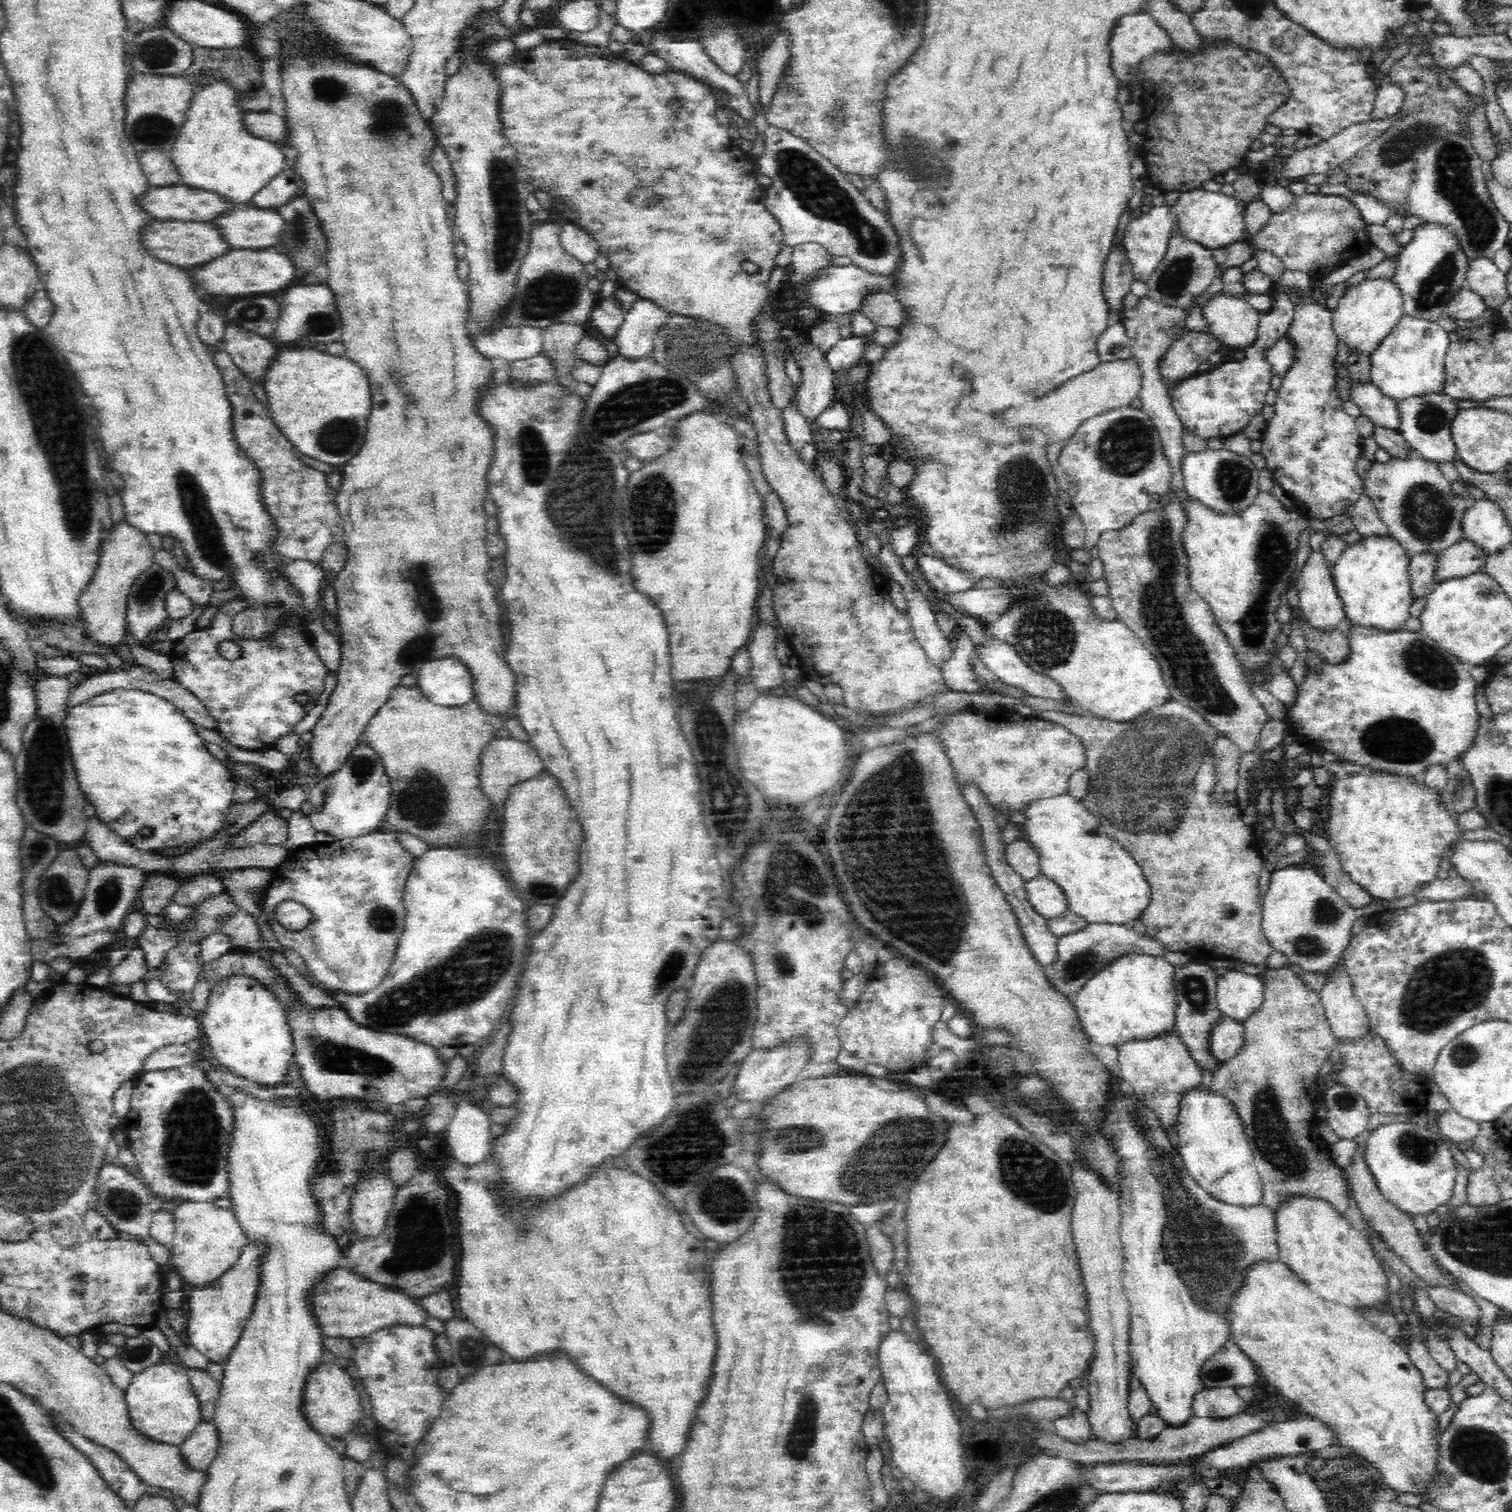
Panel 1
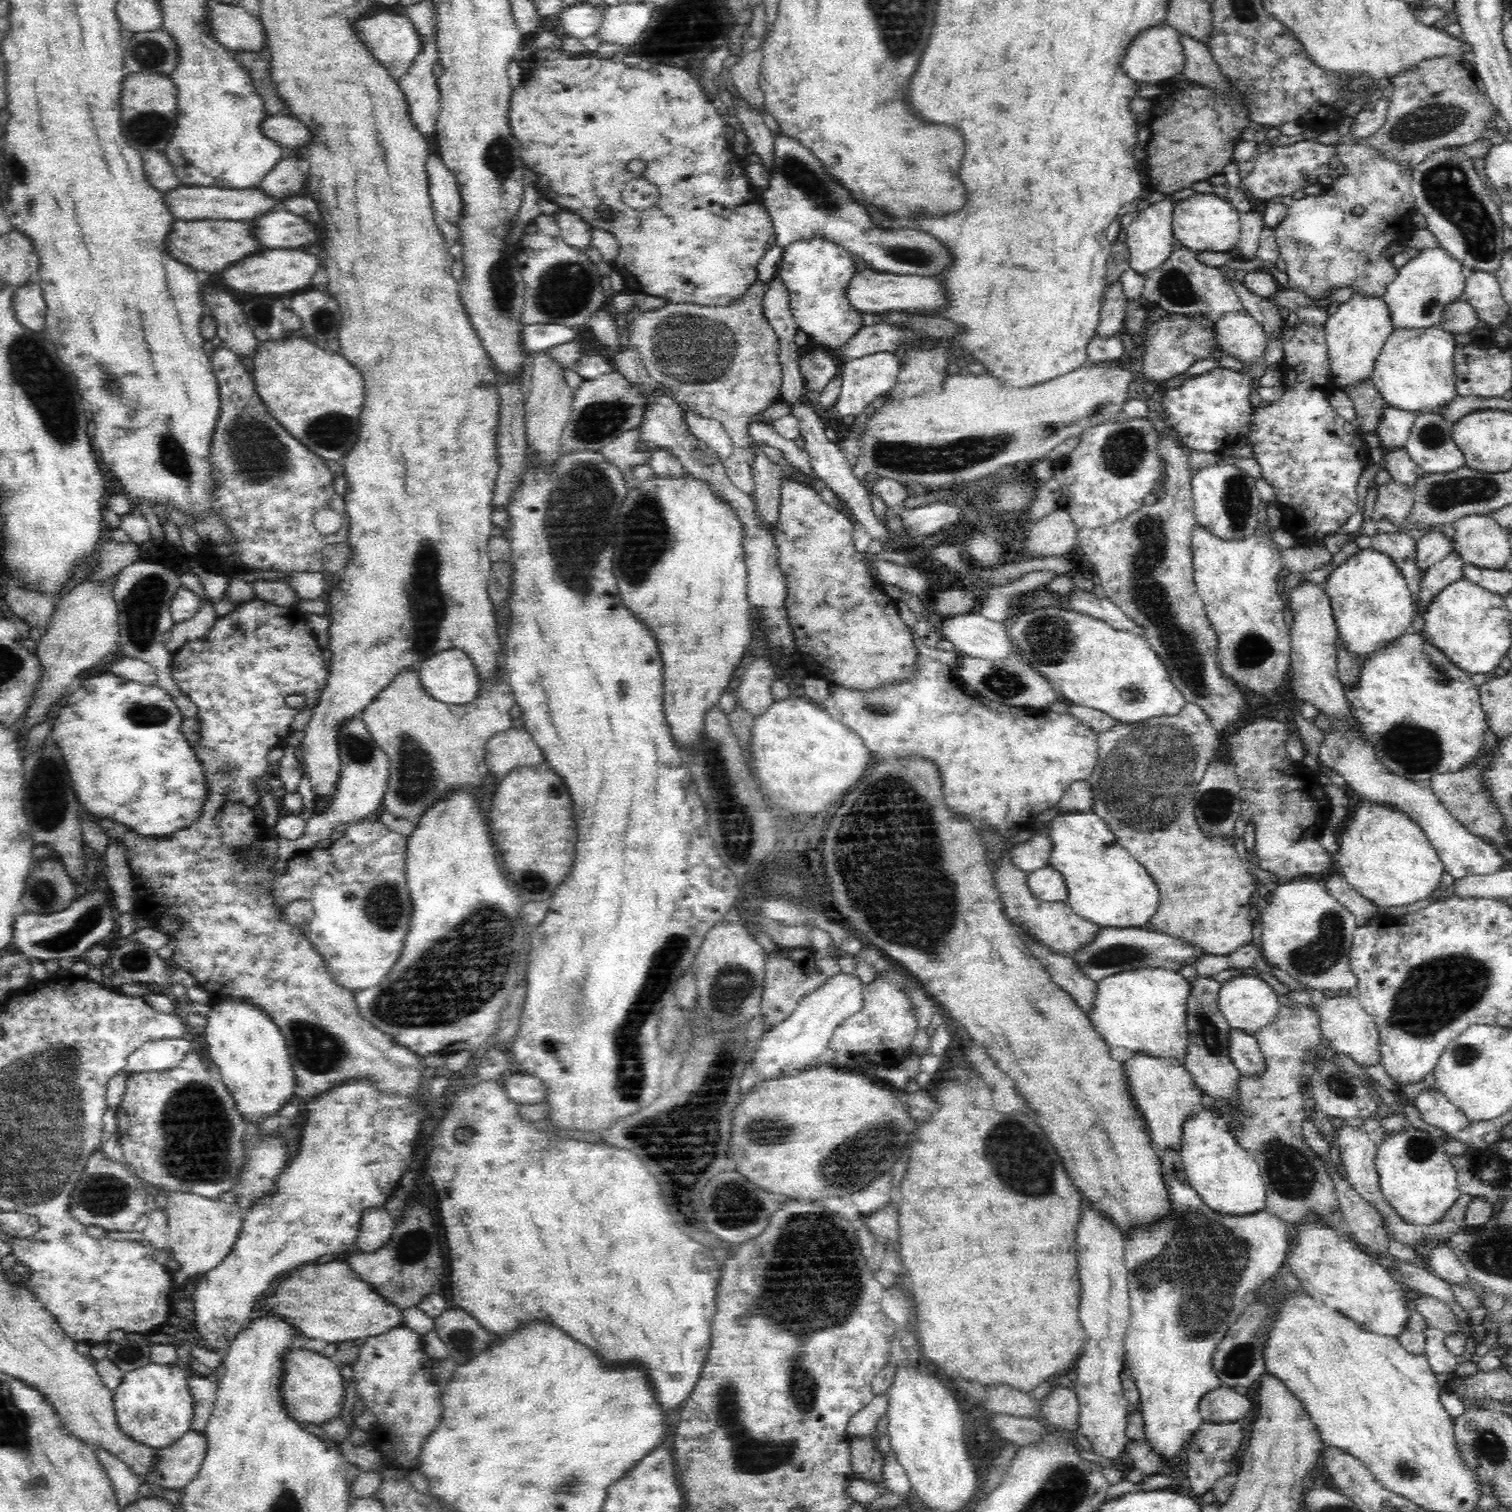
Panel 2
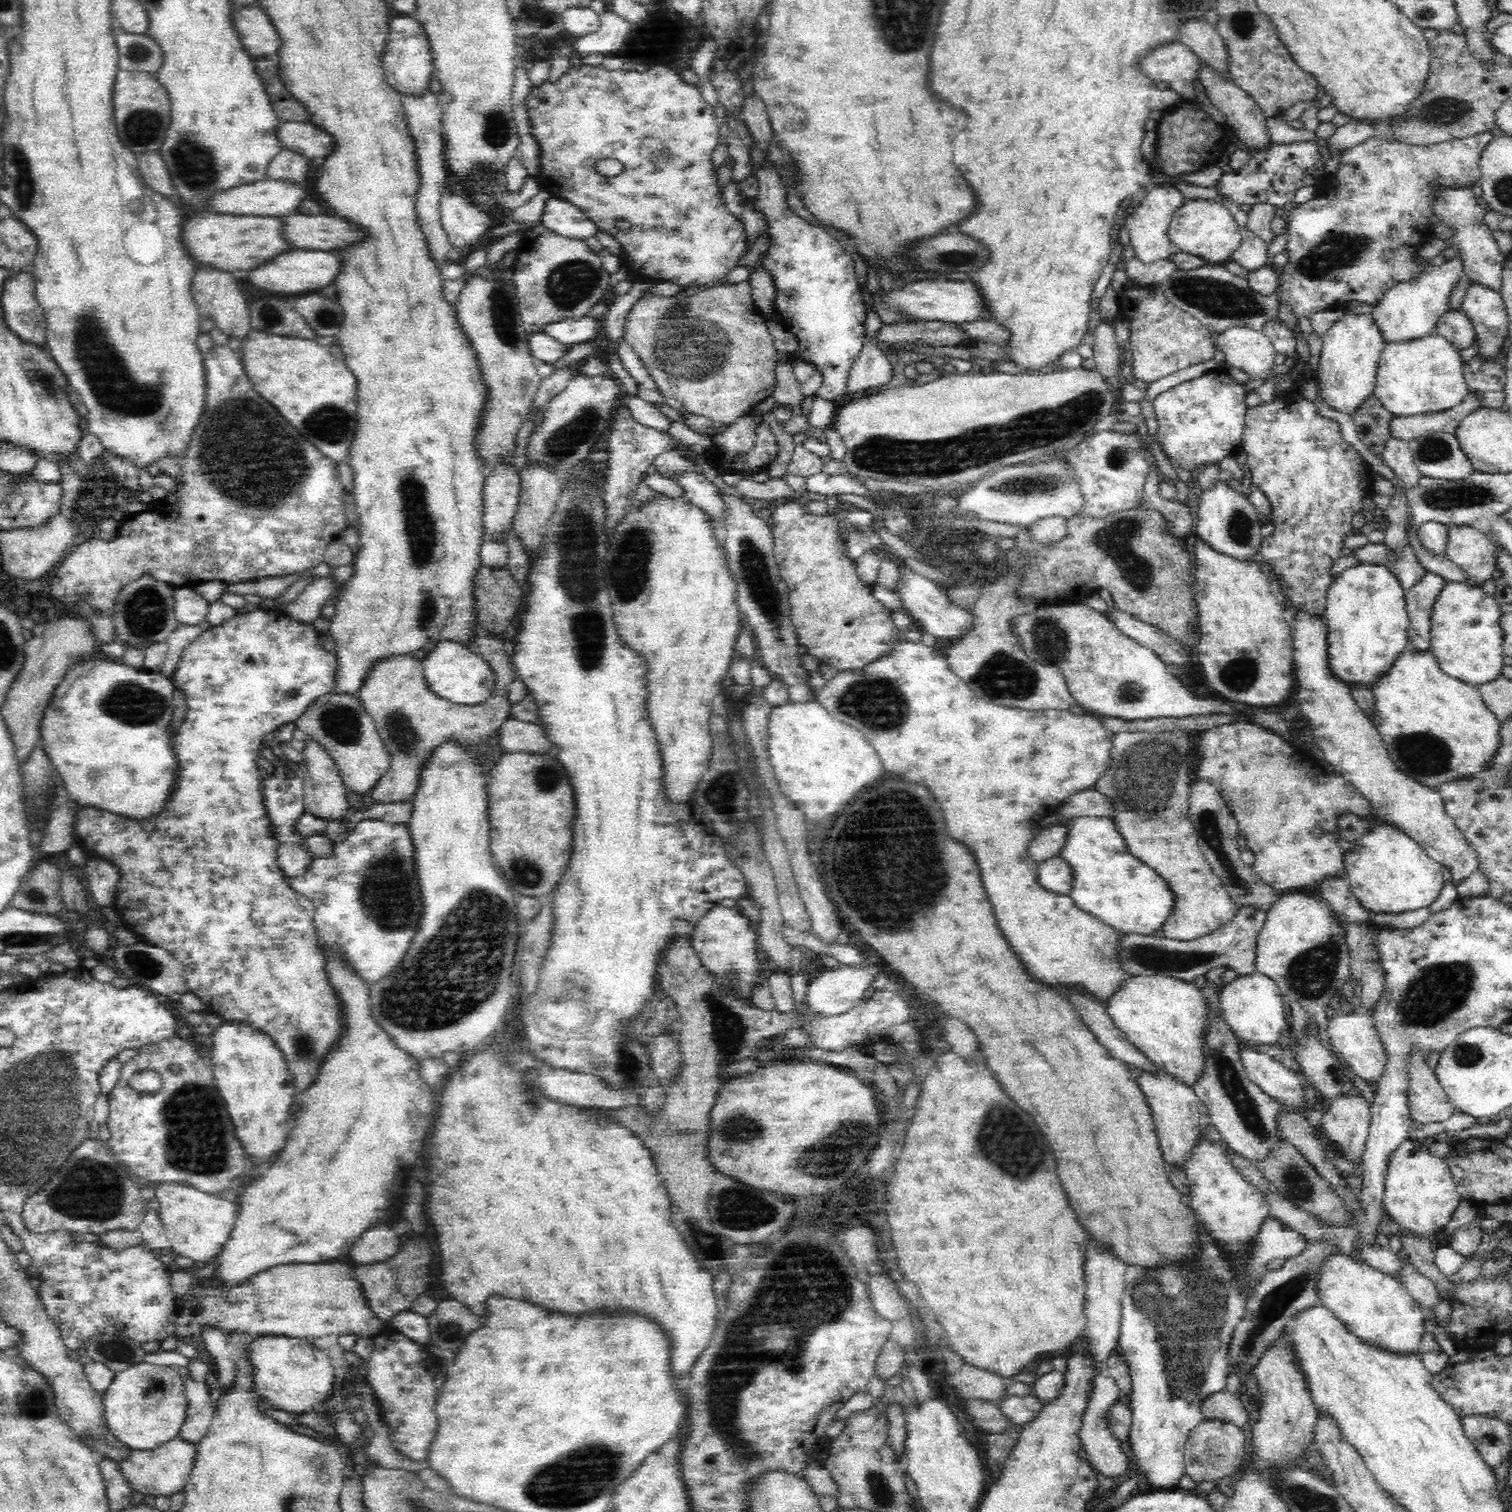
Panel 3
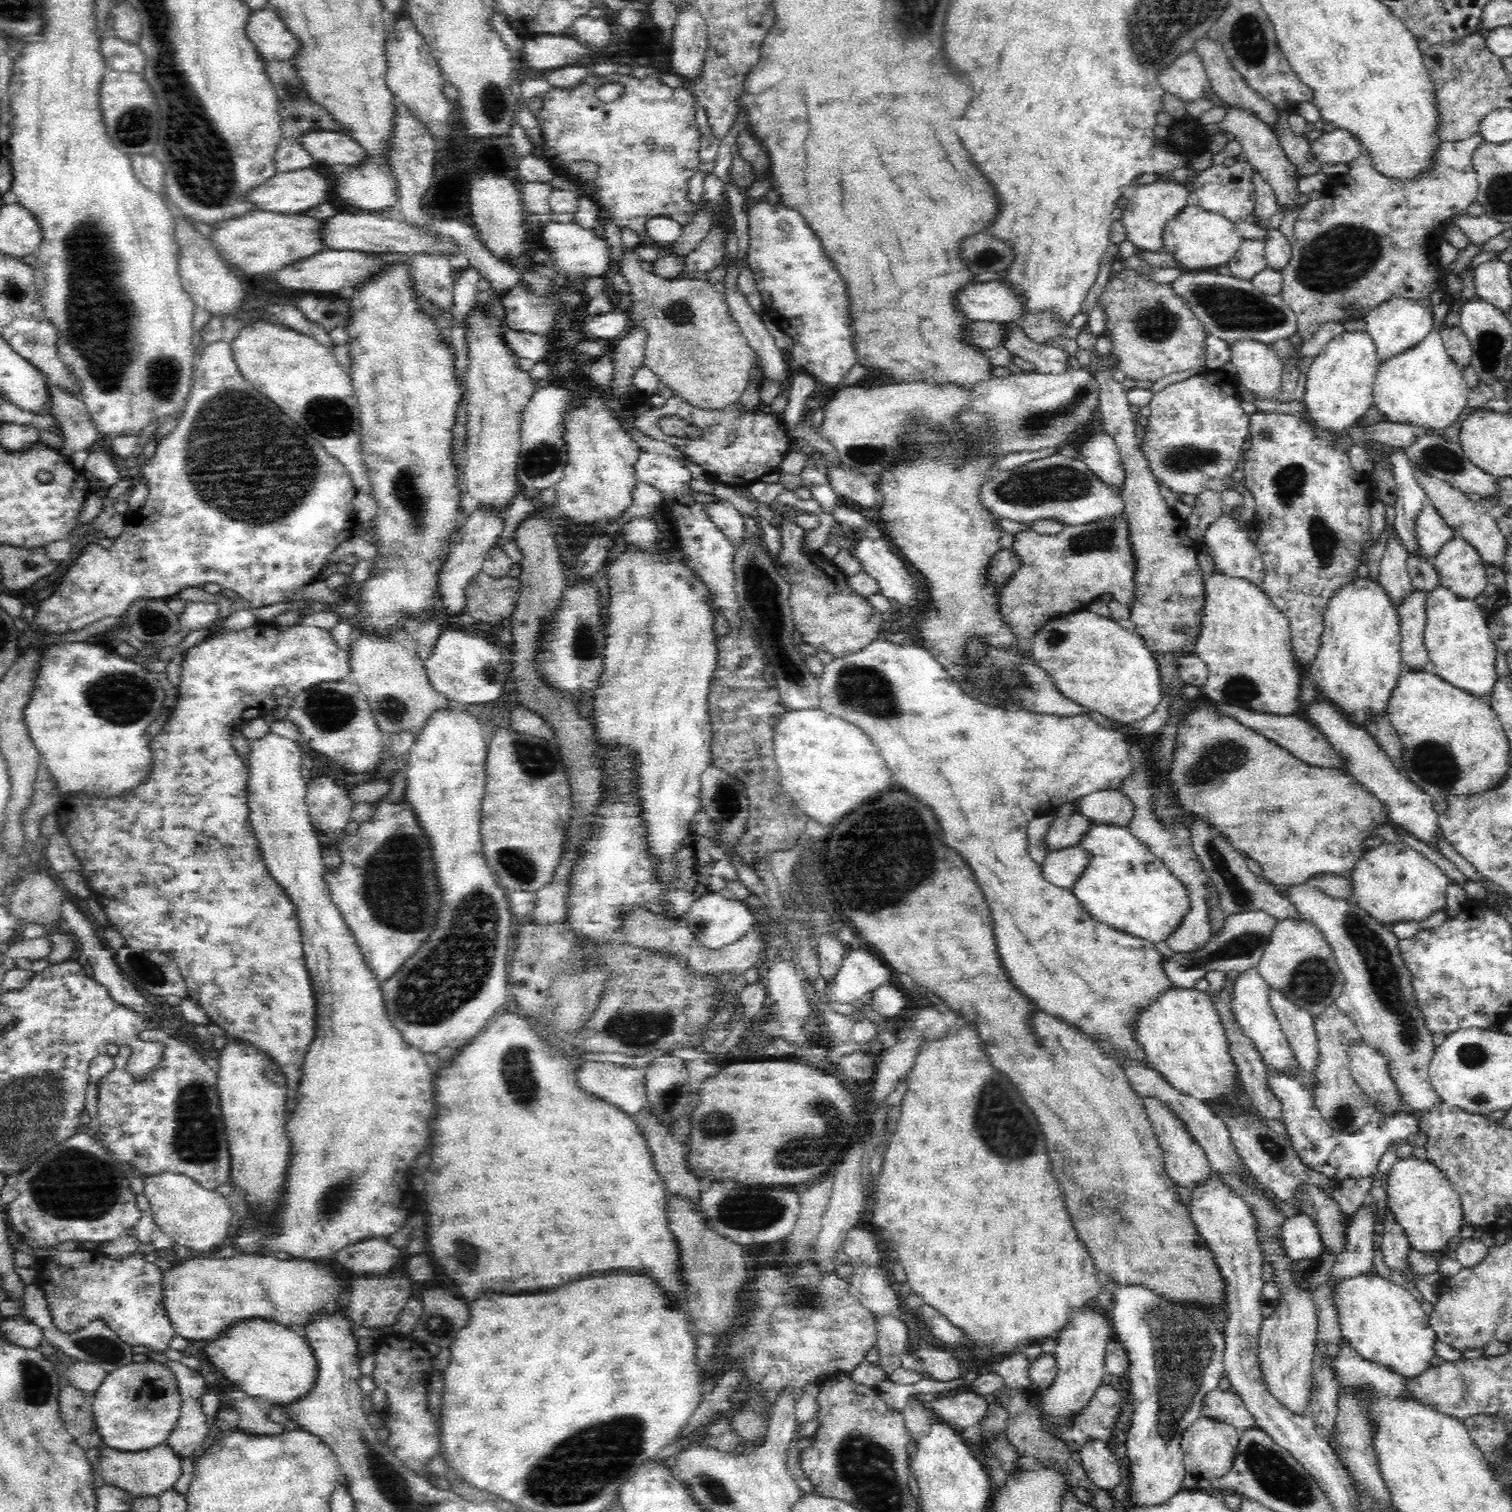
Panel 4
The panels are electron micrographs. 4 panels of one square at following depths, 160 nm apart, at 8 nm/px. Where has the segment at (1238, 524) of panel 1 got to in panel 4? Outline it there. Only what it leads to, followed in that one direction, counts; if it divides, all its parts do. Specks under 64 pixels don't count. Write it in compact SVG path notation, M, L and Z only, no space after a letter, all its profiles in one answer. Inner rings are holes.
M1214 569L1204 581L1206 581L1204 618L1194 650L1194 654L1207 664L1209 670L1207 681L1202 686L1203 699L1218 705L1231 705L1250 713L1268 714L1273 717L1299 715L1304 707L1300 702L1302 677L1292 654L1288 617L1276 608L1261 587L1254 586L1247 580L1228 578Z

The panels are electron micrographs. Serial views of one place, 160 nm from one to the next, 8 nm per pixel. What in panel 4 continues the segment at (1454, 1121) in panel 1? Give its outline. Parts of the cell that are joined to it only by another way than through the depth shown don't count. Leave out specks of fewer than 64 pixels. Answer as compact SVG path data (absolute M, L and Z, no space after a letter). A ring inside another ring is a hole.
M1307 882L1286 885L1280 888L1280 891L1296 907L1301 918L1318 929L1334 953L1336 964L1344 976L1341 995L1334 1004L1356 1023L1363 1042L1385 1058L1389 1073L1400 1091L1400 1096L1404 1097L1405 1112L1414 1110L1422 1114L1428 1107L1440 1102L1439 1094L1432 1086L1429 1075L1429 1064L1436 1046L1434 1046L1432 1031L1426 1025L1424 1013L1420 1011L1416 997L1414 997L1413 974L1408 969L1402 951L1400 951L1401 939L1390 931L1389 926L1380 924L1372 918L1372 915L1360 908L1353 899L1332 898Z

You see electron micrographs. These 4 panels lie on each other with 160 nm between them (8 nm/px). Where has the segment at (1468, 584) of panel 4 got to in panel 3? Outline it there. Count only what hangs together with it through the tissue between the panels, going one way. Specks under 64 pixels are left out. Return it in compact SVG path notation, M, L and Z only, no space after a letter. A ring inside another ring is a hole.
M1462 524L1449 527L1444 555L1469 576L1470 584L1476 585L1493 578L1499 550L1500 545L1490 533L1482 533L1470 524Z

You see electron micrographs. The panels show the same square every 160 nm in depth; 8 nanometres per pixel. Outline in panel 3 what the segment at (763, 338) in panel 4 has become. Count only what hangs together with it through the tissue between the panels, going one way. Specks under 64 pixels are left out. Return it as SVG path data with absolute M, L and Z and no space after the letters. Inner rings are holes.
M793 363L778 364L776 368L776 386L773 392L777 406L800 410L806 397L793 371Z

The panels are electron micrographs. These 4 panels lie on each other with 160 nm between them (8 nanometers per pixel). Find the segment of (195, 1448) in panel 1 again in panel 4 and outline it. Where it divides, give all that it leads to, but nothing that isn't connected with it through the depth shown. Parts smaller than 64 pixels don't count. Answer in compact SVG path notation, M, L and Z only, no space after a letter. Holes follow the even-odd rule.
M165 1442L154 1448L136 1452L124 1452L106 1446L102 1446L99 1451L98 1474L102 1478L102 1484L115 1486L133 1497L159 1496L166 1490L174 1488L182 1474L181 1462L183 1460L178 1459Z

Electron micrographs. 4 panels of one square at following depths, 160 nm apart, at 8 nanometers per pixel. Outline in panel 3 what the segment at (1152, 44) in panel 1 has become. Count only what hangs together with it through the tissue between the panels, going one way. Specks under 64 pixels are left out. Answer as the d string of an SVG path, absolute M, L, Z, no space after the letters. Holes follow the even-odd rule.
M1177 39L1152 49L1142 59L1142 71L1154 82L1167 82L1170 91L1179 94L1183 101L1193 101L1196 96L1194 82L1199 76L1200 62L1199 56Z

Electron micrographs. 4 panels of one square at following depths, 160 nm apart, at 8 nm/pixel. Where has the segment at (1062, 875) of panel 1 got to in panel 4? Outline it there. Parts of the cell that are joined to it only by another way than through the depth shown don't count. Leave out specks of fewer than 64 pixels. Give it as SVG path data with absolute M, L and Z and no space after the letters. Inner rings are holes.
M1095 824L1088 830L1087 836L1079 843L1091 853L1090 864L1084 870L1078 882L1073 886L1072 891L1078 897L1081 905L1088 914L1097 921L1111 926L1122 933L1131 934L1150 942L1167 942L1179 929L1180 922L1191 909L1192 893L1184 882L1178 877L1168 865L1164 864L1162 858L1152 853L1140 838L1132 835L1126 826L1116 824Z

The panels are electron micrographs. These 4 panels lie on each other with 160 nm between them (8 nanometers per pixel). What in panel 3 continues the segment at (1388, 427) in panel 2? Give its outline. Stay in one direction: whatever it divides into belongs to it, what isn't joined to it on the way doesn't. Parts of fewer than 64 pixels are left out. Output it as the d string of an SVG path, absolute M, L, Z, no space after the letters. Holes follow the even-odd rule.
M1390 434L1386 438L1386 444L1384 444L1380 458L1384 464L1392 468L1397 476L1401 476L1409 488L1418 484L1422 474L1415 465L1408 441Z

